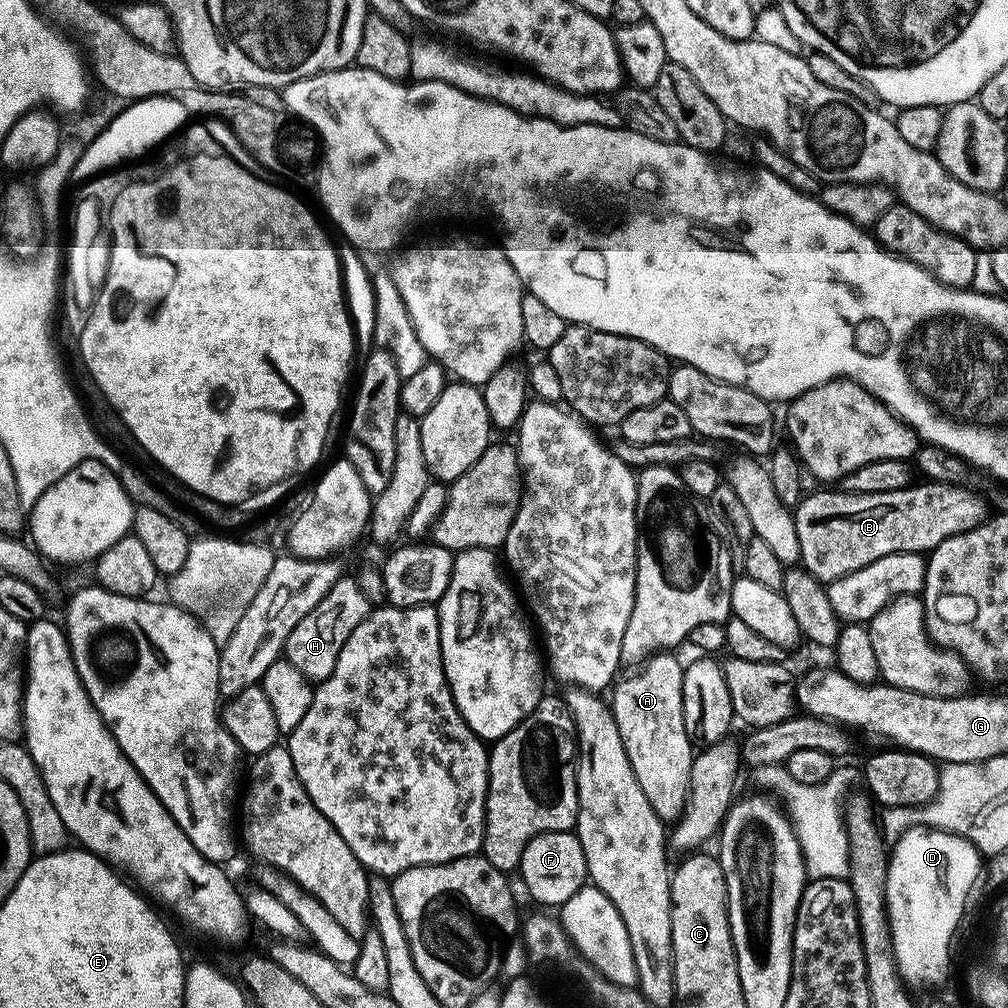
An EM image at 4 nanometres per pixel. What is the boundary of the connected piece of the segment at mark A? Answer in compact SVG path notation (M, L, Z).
M657 654L637 671L637 676L615 685L616 693L610 696L610 707L618 734L622 734L622 746L626 750L626 758L630 758L630 766L634 770L634 778L638 778L638 786L642 786L642 794L646 794L646 802L658 814L661 822L676 822L684 814L684 806L688 802L690 786L690 770L694 755L694 741L686 730L684 707L682 706L682 682L684 668L672 654Z

